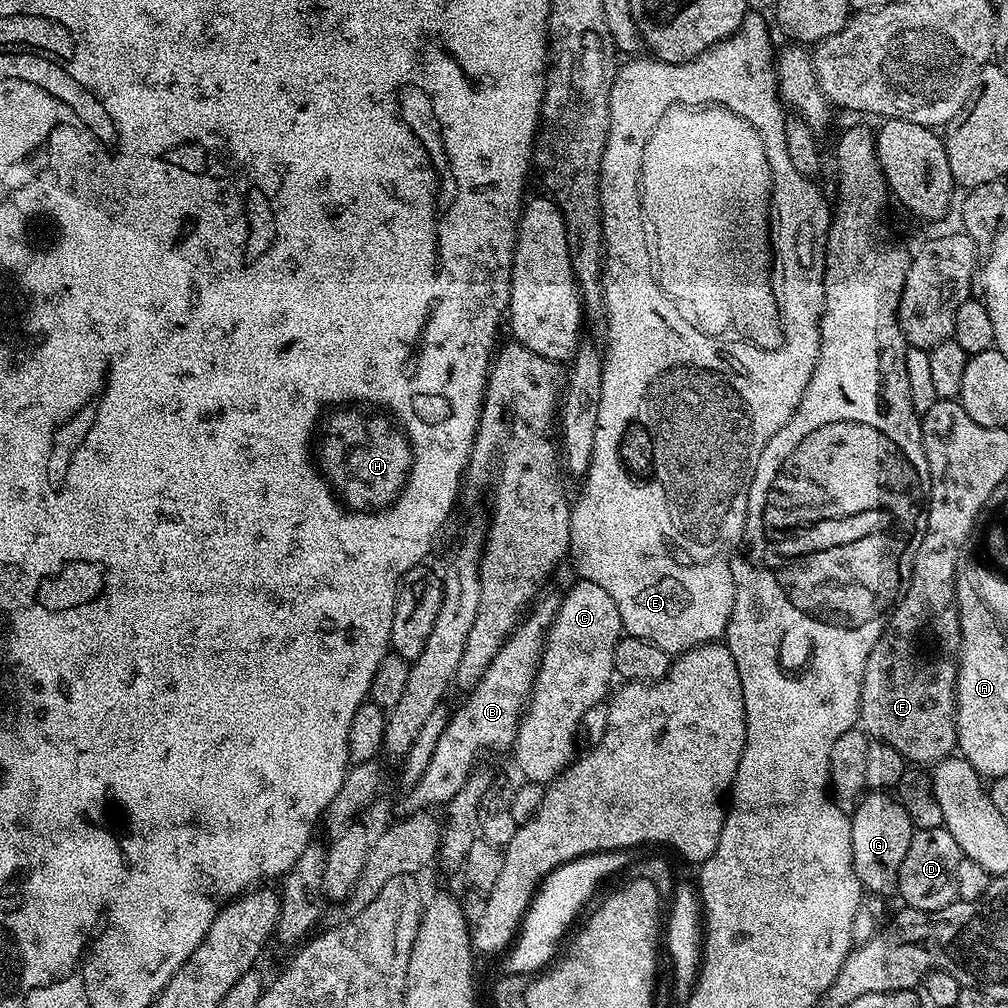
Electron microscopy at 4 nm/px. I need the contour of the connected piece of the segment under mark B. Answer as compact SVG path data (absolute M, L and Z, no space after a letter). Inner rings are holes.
M559 595L548 596L545 600L537 599L524 619L520 621L520 625L512 631L512 635L500 647L498 654L494 654L494 662L490 662L484 677L465 695L468 697L465 698L464 705L451 713L448 725L438 739L434 754L431 755L426 772L422 778L418 779L414 787L407 789L406 796L408 797L404 800L405 809L403 810L405 813L432 810L435 809L435 804L448 805L450 798L454 798L454 794L458 794L458 790L462 790L462 782L466 782L466 778L473 768L477 767L479 760L476 759L479 758L483 748L488 752L505 753L511 749L512 743L516 741L516 727L520 724L520 713L528 702L528 695L532 692L532 683L544 653L544 639L548 636L548 627L554 622L556 611L560 608L560 601Z

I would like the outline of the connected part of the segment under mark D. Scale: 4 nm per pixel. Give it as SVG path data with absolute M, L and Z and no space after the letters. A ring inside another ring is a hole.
M944 827L934 830L922 830L921 828L913 831L910 838L910 847L906 849L906 858L902 858L902 866L898 870L898 896L904 899L903 903L914 910L923 912L937 912L946 906L955 904L958 897L956 894L956 875L958 866L962 859L962 853L958 842L954 842L954 834L950 834Z

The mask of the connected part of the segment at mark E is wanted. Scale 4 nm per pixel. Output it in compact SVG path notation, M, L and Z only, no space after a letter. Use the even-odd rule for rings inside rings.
M745 15L744 21L740 24L740 29L735 34L727 36L724 40L719 40L714 46L710 46L702 54L695 56L693 60L687 60L681 64L666 64L655 58L647 58L648 60L636 60L640 58L632 58L629 59L632 60L629 64L621 63L617 67L614 86L610 90L610 98L608 99L610 126L608 127L608 137L606 138L606 146L604 147L602 162L600 163L600 221L602 222L602 230L604 231L604 277L602 278L602 294L604 295L604 314L606 317L602 327L604 327L604 336L609 340L609 344L608 349L605 347L602 352L604 357L602 400L598 402L598 422L594 430L594 454L590 458L588 473L582 478L584 489L581 490L580 497L577 500L575 497L574 503L572 504L572 521L570 522L570 542L572 543L572 547L570 549L570 560L576 563L577 573L575 575L579 579L594 582L594 586L602 586L602 590L606 590L606 594L610 594L610 598L614 598L614 606L618 606L620 623L623 631L627 635L637 636L646 642L654 642L654 646L666 650L669 654L688 652L700 644L710 644L719 641L727 633L730 614L734 610L734 594L736 593L734 590L734 578L732 577L732 558L736 554L736 549L740 547L741 538L744 537L744 523L746 522L746 514L748 513L748 491L750 490L752 476L756 473L756 463L766 446L766 442L770 442L770 438L774 438L774 434L778 434L778 430L782 430L782 426L786 426L786 422L790 422L790 418L794 414L798 402L802 402L802 394L814 374L814 366L818 362L818 354L820 353L820 316L824 312L824 251L828 245L828 227L832 224L834 212L830 207L829 197L827 200L824 197L823 190L815 184L817 181L798 174L798 170L794 170L794 162L790 162L790 154L786 154L786 126L784 125L786 108L780 99L780 88L776 84L776 61L774 59L774 48L772 52L772 36L768 33L767 22L760 16L752 15ZM693 104L716 105L714 108L696 108ZM724 108L729 108L731 112L738 114L746 122L750 122L750 126L754 126L756 133L764 139L764 148L762 150L730 150L728 144L724 144ZM771 196L772 208L776 211L774 224L780 229L779 234L775 236L775 255L778 259L780 258L780 272L782 276L788 279L788 284L782 288L782 295L784 297L781 300L776 300L775 294L772 293L770 276L768 274L770 258L765 253L765 229L770 224L770 218L768 218L768 199ZM624 284L626 287L632 288L633 294L624 295ZM778 307L784 311L784 316L788 319L788 344L784 344L784 348L780 348L780 352L756 352L753 348L739 348L738 346L724 349L716 348L716 344L712 341L714 337L722 337L723 340L728 340L730 334L748 336L748 340L756 340L757 344L764 344L764 348L776 348L776 340L780 340L780 332L776 332L776 310ZM720 372L728 372L728 382L720 380Z

